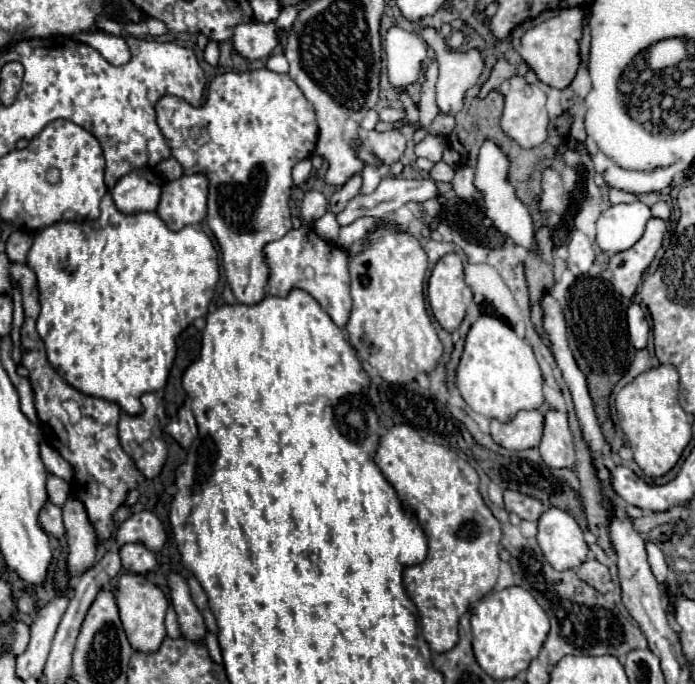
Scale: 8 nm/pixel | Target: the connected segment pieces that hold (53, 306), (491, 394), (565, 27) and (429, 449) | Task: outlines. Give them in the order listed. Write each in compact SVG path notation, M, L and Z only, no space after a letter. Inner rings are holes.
M107 191L105 199L101 201L101 217L95 221L87 221L87 223L77 223L77 221L59 221L49 225L47 229L39 231L35 235L33 247L27 255L27 265L35 271L37 275L37 285L39 285L39 301L41 301L41 315L37 319L37 333L41 335L41 339L45 339L45 349L47 349L47 359L49 363L53 363L53 369L69 383L73 385L77 391L91 395L91 397L99 397L105 401L113 401L117 403L123 411L129 411L129 415L137 415L141 413L141 401L139 397L143 393L149 391L159 391L165 387L167 383L167 375L169 369L173 365L175 359L175 339L177 335L187 329L197 317L205 317L209 311L209 305L213 301L215 295L215 285L219 281L219 263L217 263L217 251L213 247L213 241L209 239L209 235L205 231L201 231L195 225L187 225L179 231L171 231L165 221L155 213L155 211L139 211L139 213L121 213L111 194Z
M481 315L467 333L457 367L457 389L475 413L489 419L509 421L521 409L539 409L543 405L543 375L533 347L493 315Z
M579 7L545 11L537 19L527 21L513 31L513 47L515 47L515 41L519 41L517 53L537 73L539 81L543 81L555 89L565 89L571 85L571 81L575 79L575 73L579 69L579 63L581 63L579 41L583 35L583 19L587 15L589 15L589 11L579 9Z
M393 425L381 439L375 451L375 463L385 475L385 479L397 489L397 495L407 513L415 515L421 523L421 529L427 537L429 553L421 565L407 567L403 571L403 587L409 599L415 603L423 637L429 643L431 651L443 653L455 647L457 643L457 623L459 617L467 611L469 605L479 601L485 593L489 593L499 575L499 541L501 541L501 527L499 521L493 517L489 507L485 505L483 497L479 495L479 477L475 469L461 459L449 447L427 443L411 425Z

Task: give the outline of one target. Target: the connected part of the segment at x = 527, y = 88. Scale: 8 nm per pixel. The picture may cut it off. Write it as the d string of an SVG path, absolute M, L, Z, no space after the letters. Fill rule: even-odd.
M523 77L511 79L511 91L505 97L501 129L521 147L529 149L547 139L549 113L545 93L539 85L529 85Z

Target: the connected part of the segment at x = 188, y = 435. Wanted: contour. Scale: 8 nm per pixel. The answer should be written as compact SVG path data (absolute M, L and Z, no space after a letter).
M181 407L177 413L179 417L175 417L175 421L171 421L165 431L181 445L181 447L189 447L193 443L193 439L198 435L197 424L192 411L189 408Z

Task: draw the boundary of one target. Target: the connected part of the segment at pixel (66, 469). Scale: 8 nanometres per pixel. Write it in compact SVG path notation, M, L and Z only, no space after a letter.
M41 443L41 459L43 459L43 463L51 475L57 475L65 481L71 481L71 477L73 477L71 465L65 459L61 459L61 455L51 445Z

